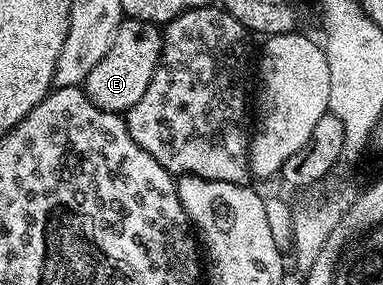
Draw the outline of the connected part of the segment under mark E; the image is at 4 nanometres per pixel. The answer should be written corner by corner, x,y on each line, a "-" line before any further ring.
125,18
116,30
106,57
102,57
84,79
82,90
88,94
88,100
98,105
98,109
117,113
126,113
138,105
142,93
146,93
146,85
150,85
154,77
154,69
160,64
163,44
164,36
157,24

